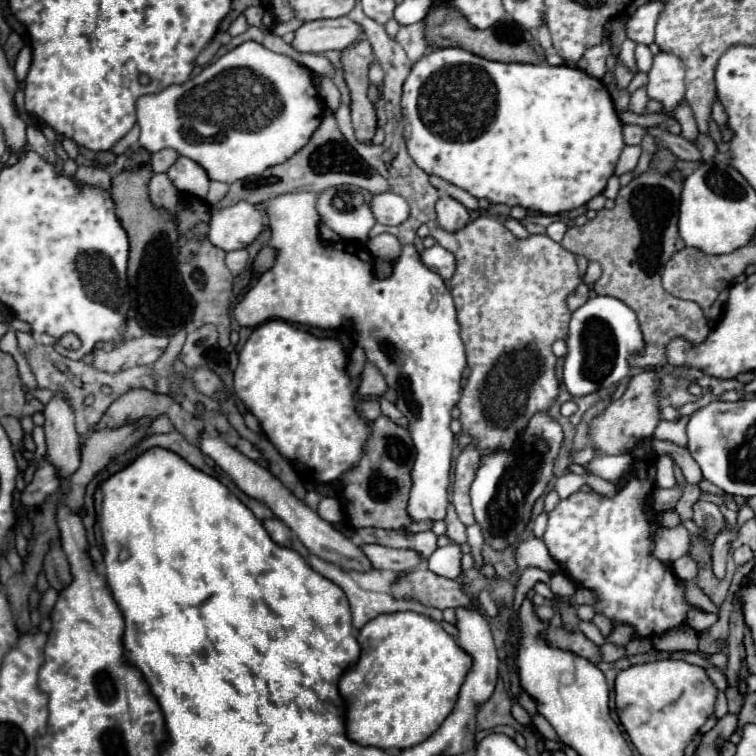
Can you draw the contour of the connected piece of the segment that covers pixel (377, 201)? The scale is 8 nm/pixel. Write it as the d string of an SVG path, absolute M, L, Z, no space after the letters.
M385 192L385 194L373 196L371 210L375 214L375 220L385 226L399 226L409 218L407 200L395 192Z

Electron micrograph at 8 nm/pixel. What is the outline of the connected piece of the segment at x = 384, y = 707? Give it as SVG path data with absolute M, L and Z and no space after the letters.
M417 612L381 614L361 628L357 642L361 646L361 656L339 680L339 694L347 704L347 738L361 746L375 746L381 750L403 750L429 738L453 710L471 658L459 650L457 642L441 628L441 624Z

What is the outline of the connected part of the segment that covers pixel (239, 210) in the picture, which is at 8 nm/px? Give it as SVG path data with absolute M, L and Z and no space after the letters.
M237 202L211 216L209 242L225 252L247 248L263 232L263 216L253 204Z

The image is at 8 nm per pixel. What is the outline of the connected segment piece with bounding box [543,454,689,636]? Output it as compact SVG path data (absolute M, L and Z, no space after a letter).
M653 454L637 458L631 470L629 482L617 492L615 498L605 498L599 494L585 494L575 492L567 500L561 500L559 506L549 512L549 524L543 536L543 542L549 548L551 558L565 570L567 576L571 576L579 586L595 590L599 600L595 602L595 610L609 616L611 620L631 624L637 634L641 636L653 636L663 634L665 630L673 630L685 622L685 614L689 610L689 604L683 598L683 588L679 586L679 580L675 578L669 564L659 562L651 556L651 520L653 516L645 516L645 508L649 506L653 480L655 480L655 462L657 458Z

